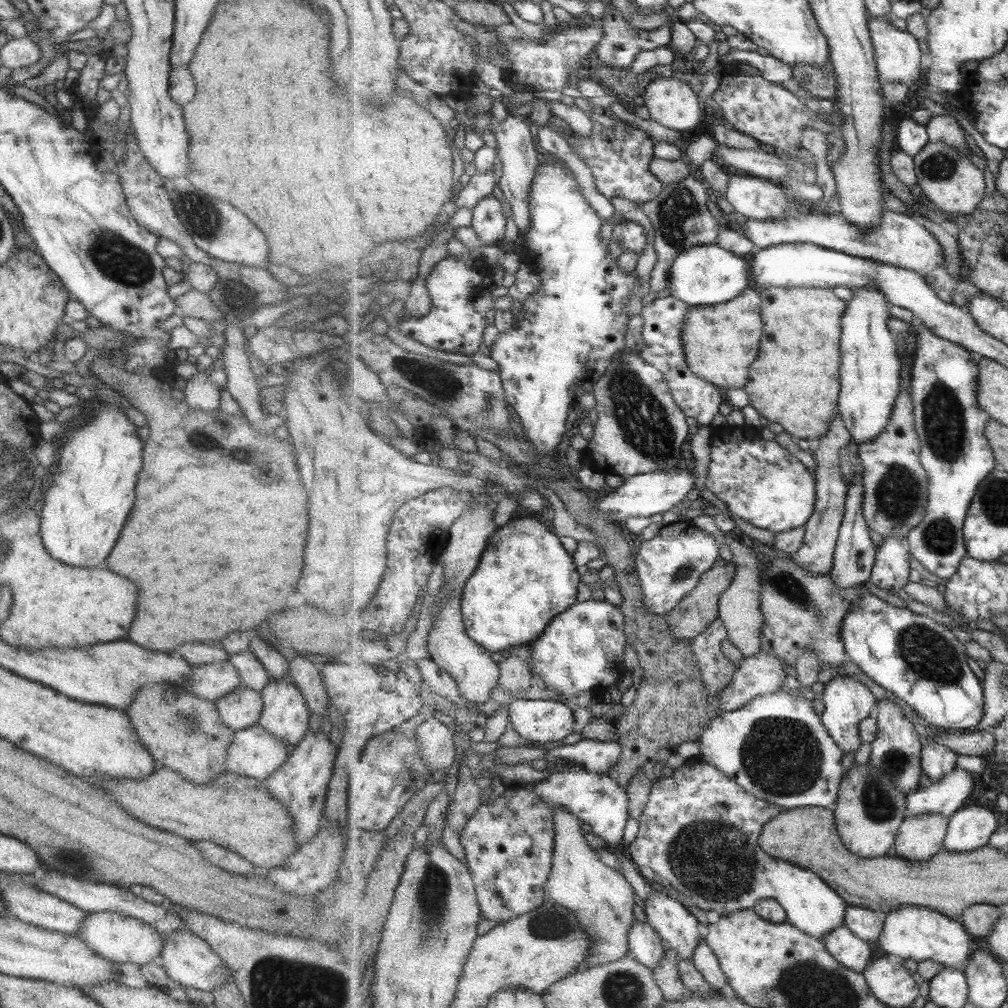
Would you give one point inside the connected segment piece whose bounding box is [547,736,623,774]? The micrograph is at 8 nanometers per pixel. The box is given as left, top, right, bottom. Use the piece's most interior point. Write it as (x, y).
(599, 757)

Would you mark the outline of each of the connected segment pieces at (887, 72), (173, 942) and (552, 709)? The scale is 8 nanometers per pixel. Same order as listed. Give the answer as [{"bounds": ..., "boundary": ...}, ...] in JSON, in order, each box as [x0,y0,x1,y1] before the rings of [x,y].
[{"bounds":[869,14,925,86],"boundary":[[[870,14],[869,28],[875,50],[876,64],[881,84],[899,83],[912,86],[923,76],[925,63],[923,50],[919,46],[919,40],[908,30],[901,31],[881,17]]]},{"bounds":[160,929,232,992],"boundary":[[[187,929],[163,937],[163,948],[160,956],[167,976],[178,983],[181,988],[213,992],[215,986],[232,980],[231,972],[225,962],[211,950],[209,944],[201,940],[201,937]]]},{"bounds":[510,699,575,742],"boundary":[[[517,699],[510,706],[511,727],[529,742],[559,742],[575,732],[574,707],[563,699]]]}]

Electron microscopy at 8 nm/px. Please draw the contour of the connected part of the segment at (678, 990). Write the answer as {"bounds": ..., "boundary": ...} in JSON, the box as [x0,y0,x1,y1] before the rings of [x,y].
{"bounds":[655,951,689,1002],"boundary":[[[673,951],[665,954],[659,968],[655,968],[655,980],[664,992],[664,998],[669,1002],[681,1001],[689,988],[683,982],[679,968],[679,957]]]}

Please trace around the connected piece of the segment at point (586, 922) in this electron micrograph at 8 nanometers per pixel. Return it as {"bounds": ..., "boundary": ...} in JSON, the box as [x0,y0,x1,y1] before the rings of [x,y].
{"bounds":[545,808,635,974],"boundary":[[[567,808],[554,809],[556,824],[556,847],[553,870],[545,885],[545,900],[551,904],[561,904],[579,916],[583,930],[591,936],[591,955],[581,963],[573,974],[589,970],[601,964],[617,962],[629,955],[629,932],[635,922],[635,890],[623,874],[606,866],[599,860],[595,849],[591,849],[581,829],[583,820],[571,814]]]}

